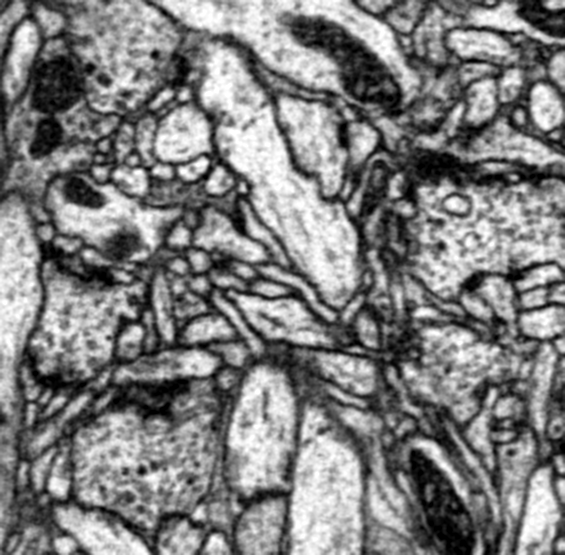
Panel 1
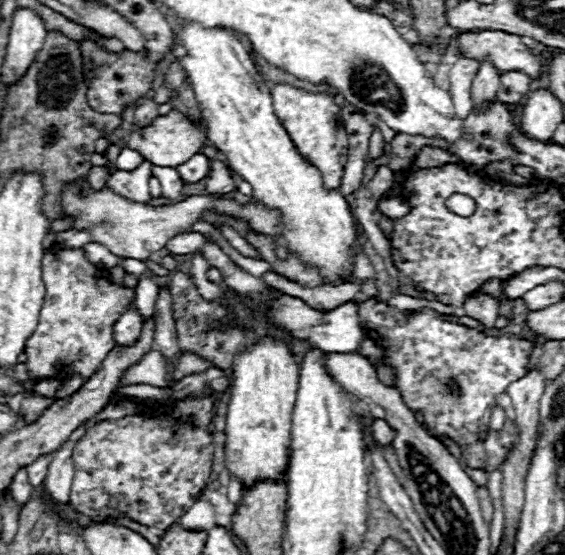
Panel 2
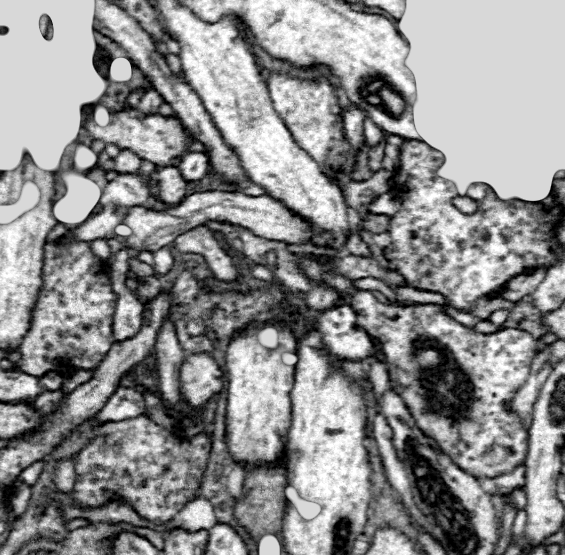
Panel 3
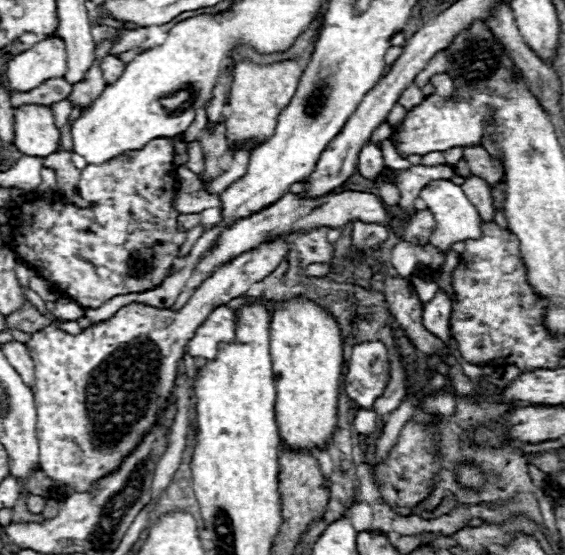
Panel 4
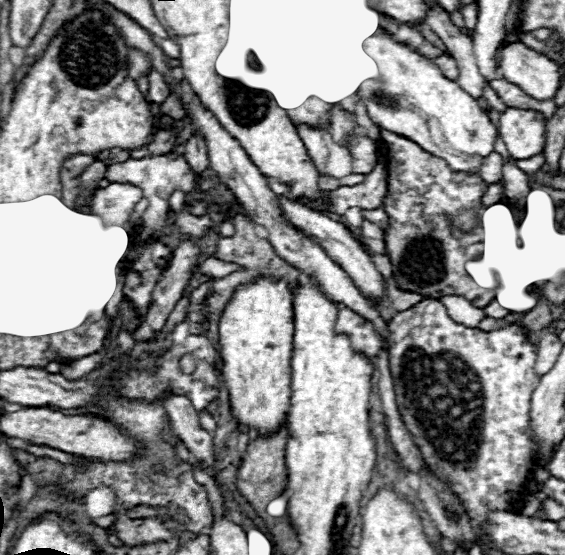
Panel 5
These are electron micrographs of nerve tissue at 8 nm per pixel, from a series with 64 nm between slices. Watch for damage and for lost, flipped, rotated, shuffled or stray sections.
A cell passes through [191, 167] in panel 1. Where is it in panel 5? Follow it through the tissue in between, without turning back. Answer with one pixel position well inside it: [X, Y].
[197, 154]

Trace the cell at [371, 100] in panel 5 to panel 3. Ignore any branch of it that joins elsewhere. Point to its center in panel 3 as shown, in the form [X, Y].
[292, 19]

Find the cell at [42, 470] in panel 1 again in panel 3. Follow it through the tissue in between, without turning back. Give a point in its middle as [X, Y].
[30, 476]

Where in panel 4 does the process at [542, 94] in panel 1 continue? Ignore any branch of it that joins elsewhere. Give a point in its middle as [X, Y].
[35, 133]

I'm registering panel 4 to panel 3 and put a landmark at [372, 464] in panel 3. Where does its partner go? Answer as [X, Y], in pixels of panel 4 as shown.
[192, 464]

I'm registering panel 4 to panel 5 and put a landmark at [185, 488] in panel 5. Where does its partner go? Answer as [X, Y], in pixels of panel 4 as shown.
[379, 488]

